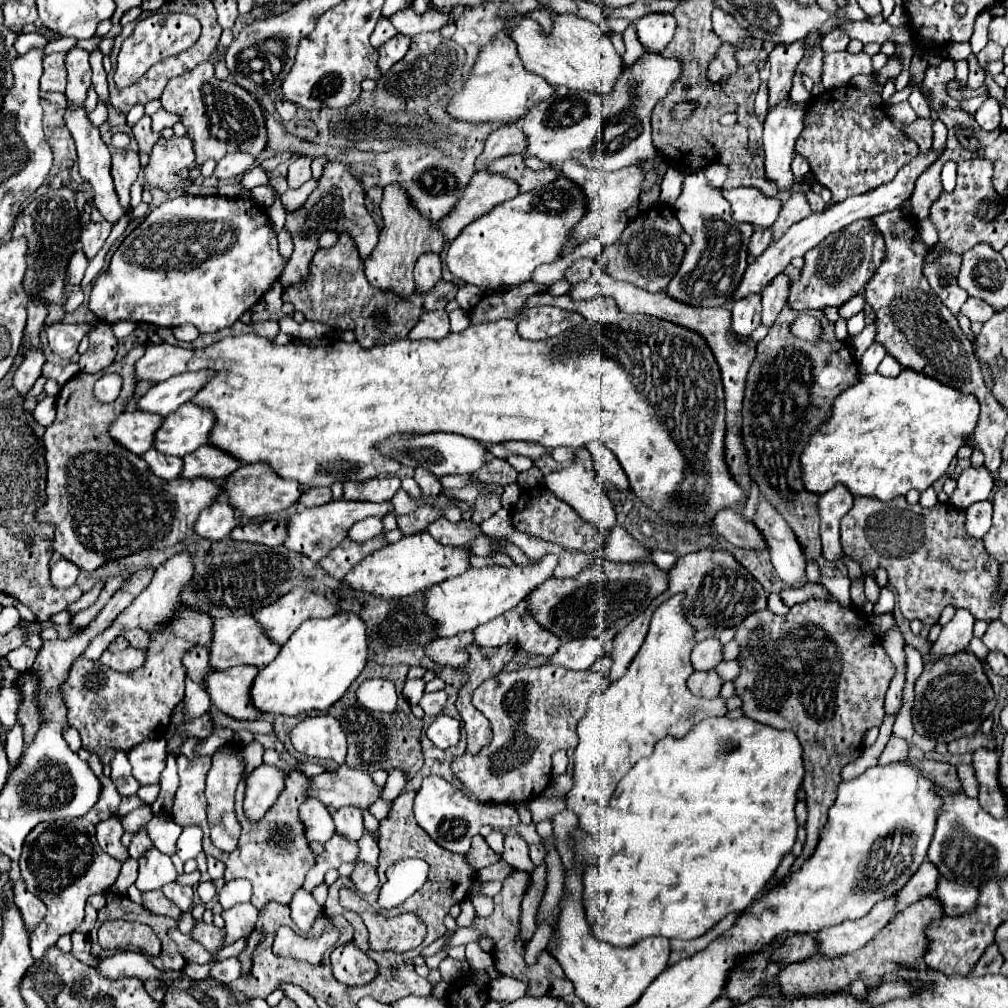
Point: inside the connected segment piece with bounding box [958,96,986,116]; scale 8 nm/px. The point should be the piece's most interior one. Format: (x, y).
(970, 105)

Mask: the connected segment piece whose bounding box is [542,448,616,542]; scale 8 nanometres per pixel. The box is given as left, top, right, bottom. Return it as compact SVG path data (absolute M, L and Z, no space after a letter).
M584 448L578 452L578 458L574 460L572 466L568 466L568 468L564 468L564 470L560 470L560 472L554 472L554 474L544 476L542 482L544 482L554 494L558 494L560 500L568 502L568 504L578 512L580 518L588 520L588 522L600 532L602 540L606 542L606 538L610 536L612 526L616 524L616 510L614 510L610 498L604 494L602 486L596 484L596 480L594 480L592 460L590 460L590 454L588 454Z

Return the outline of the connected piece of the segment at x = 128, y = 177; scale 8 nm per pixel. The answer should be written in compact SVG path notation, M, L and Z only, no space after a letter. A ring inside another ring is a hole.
M132 150L122 152L120 156L112 156L112 178L116 186L116 194L122 202L122 208L130 208L130 186L138 180L140 160Z

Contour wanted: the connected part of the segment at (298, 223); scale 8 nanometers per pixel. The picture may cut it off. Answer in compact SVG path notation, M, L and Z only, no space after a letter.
M330 162L324 166L324 174L318 180L316 192L306 200L304 210L296 210L286 216L286 228L292 232L294 240L294 252L288 262L298 262L298 264L310 264L314 252L318 250L318 234L322 230L336 230L336 232L348 232L356 244L358 252L362 258L368 258L370 252L376 248L378 238L380 238L380 228L368 214L366 206L366 190L362 190L362 182L350 174L350 166L342 166L338 162Z

